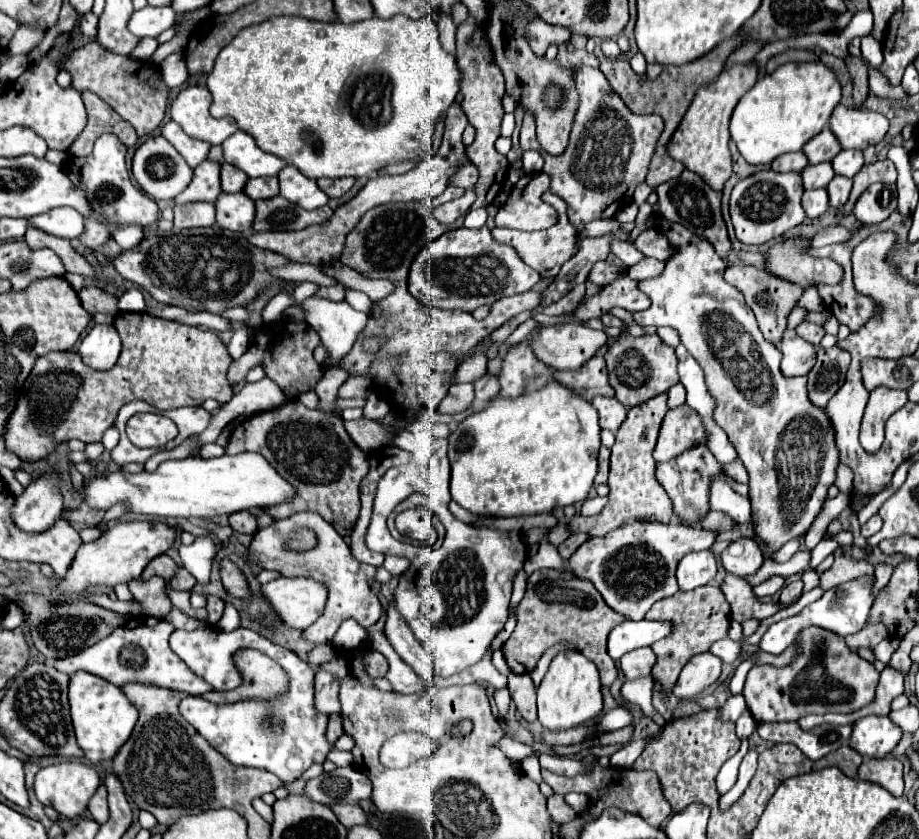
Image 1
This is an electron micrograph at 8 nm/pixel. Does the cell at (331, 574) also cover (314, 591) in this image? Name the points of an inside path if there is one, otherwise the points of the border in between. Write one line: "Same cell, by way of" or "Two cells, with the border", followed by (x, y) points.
Two cells, with the border (280, 576), (314, 578), (318, 582), (325, 583), (328, 589), (328, 601), (326, 602), (324, 613), (306, 631), (303, 631)

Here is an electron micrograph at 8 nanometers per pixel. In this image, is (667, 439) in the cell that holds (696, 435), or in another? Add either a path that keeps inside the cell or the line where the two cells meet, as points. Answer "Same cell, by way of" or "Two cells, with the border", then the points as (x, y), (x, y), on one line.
Same cell, by way of (697, 436), (677, 449)

